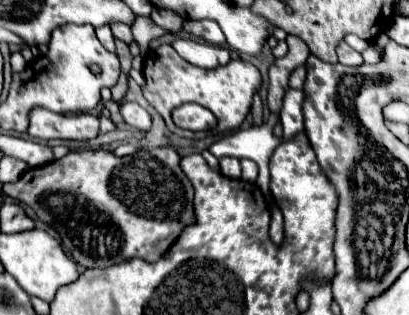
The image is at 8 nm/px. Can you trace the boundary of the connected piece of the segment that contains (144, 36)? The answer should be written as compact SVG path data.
M136 16L134 22L132 22L132 34L134 34L134 40L140 44L140 50L142 54L148 50L148 44L150 40L166 34L166 30L162 30L160 26L152 24L150 18L144 18L144 16Z

